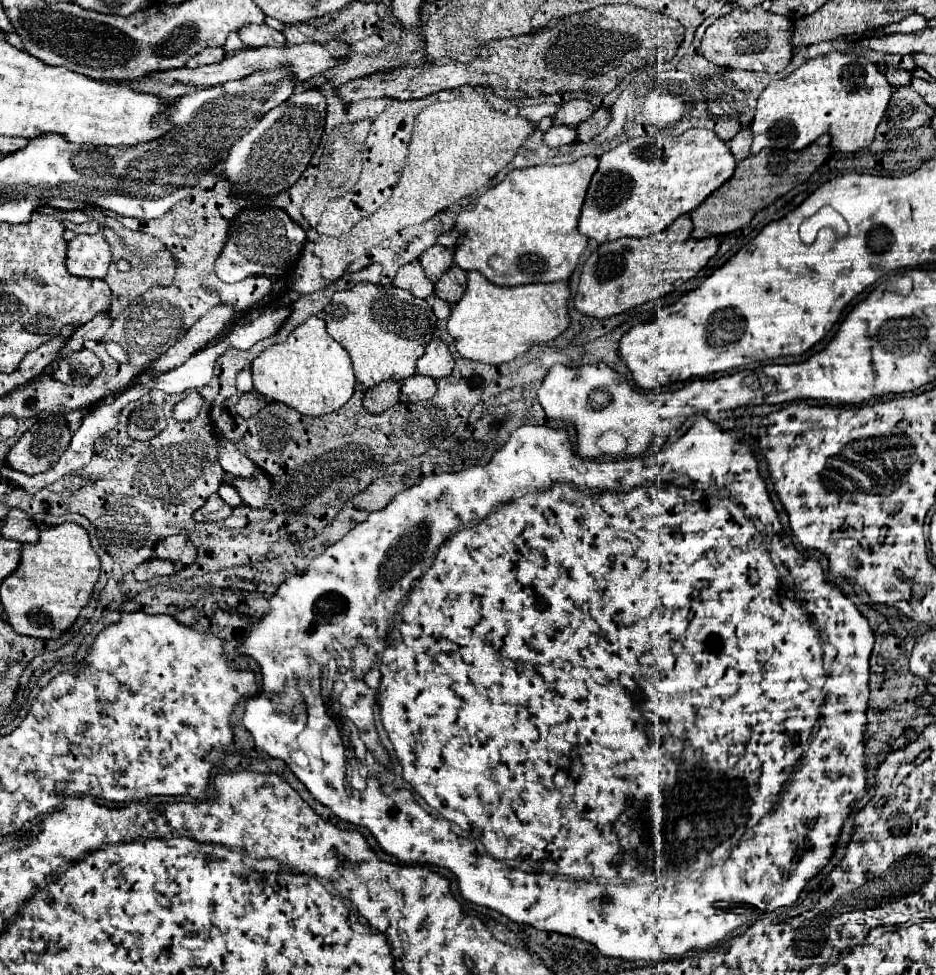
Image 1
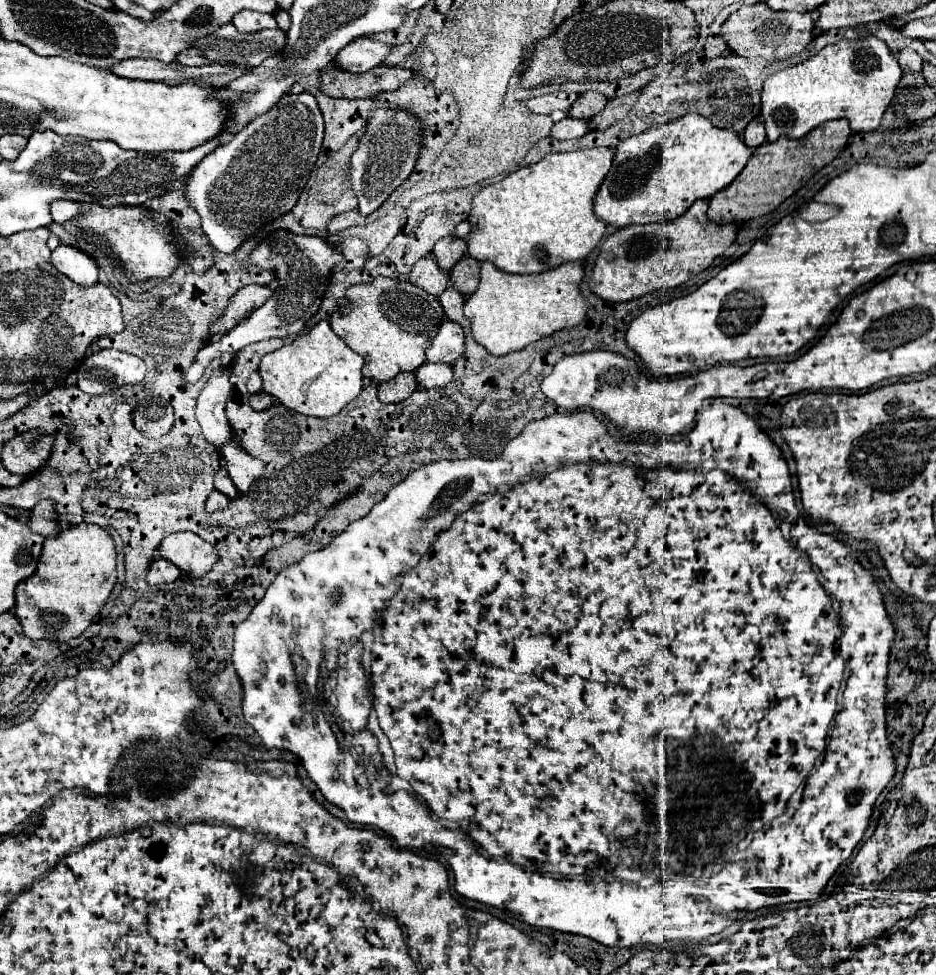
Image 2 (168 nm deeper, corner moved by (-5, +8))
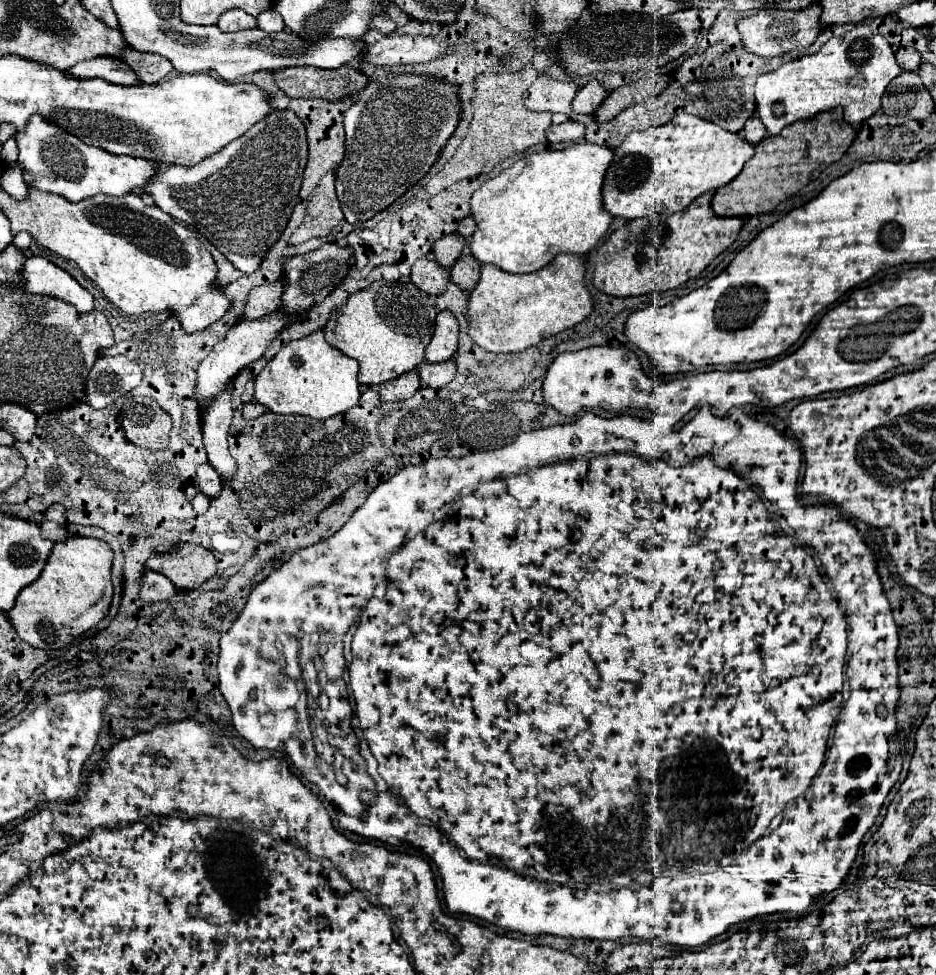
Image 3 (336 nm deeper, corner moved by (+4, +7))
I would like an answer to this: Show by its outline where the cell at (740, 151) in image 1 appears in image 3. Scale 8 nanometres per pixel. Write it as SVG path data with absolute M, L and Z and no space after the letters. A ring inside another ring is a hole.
M753 114L753 116L745 122L745 126L743 126L743 130L741 130L741 136L743 136L749 144L757 144L757 142L761 142L761 140L767 136L765 126L761 124L761 120L759 120L757 114Z

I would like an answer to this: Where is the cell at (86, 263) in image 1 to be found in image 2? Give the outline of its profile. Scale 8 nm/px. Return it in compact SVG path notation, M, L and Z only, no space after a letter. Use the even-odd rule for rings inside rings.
M60 245L52 251L50 263L62 275L66 275L70 281L74 281L82 287L90 287L90 285L98 283L98 265L84 251L78 251L68 245Z

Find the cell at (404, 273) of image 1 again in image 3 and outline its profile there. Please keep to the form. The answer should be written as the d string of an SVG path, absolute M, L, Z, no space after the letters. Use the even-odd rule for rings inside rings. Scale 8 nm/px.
M419 258L411 268L411 282L425 294L443 294L449 282L449 270L435 264L433 258Z

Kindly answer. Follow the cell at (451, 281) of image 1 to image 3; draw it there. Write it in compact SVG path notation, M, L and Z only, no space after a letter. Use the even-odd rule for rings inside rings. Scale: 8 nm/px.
M463 254L451 268L451 282L457 284L461 290L471 292L479 280L479 270L481 264L471 254Z

